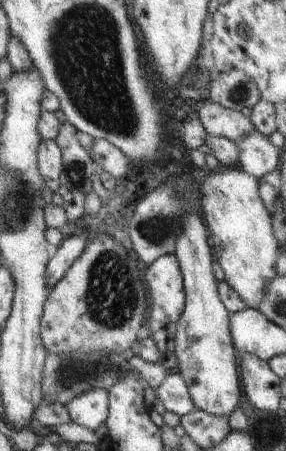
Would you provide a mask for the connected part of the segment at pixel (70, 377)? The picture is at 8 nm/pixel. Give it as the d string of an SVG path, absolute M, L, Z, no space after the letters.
M132 349L120 353L112 352L105 356L84 352L73 352L66 356L47 353L42 378L43 401L50 400L53 403L56 401L65 406L71 399L86 393L89 389L104 388L107 390L111 385L119 382L120 376L128 372L136 372L153 390L162 385L167 374L172 374L168 373L162 364L151 364L140 356L134 355Z

